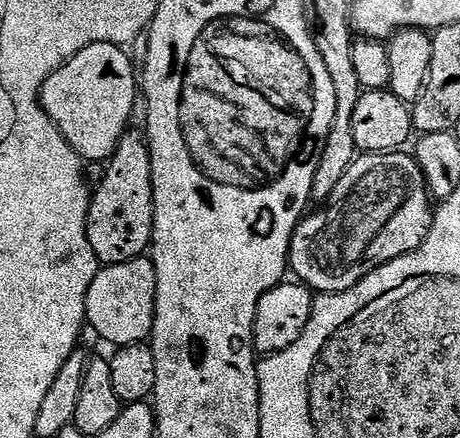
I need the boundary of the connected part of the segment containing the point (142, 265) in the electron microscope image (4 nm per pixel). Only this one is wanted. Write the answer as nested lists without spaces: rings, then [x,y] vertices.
[[[143,255],[115,265],[99,268],[92,287],[88,287],[85,324],[90,325],[110,347],[140,345],[149,342],[156,315],[156,267]]]

